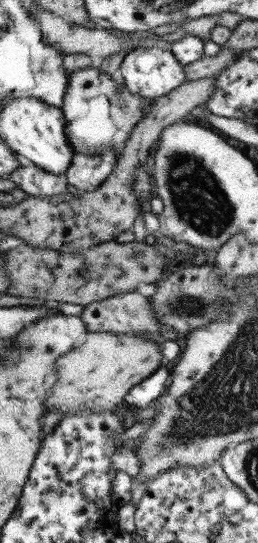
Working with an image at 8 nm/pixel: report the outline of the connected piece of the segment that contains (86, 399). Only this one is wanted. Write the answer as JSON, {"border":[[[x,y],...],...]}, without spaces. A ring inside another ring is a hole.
{"border":[[[88,332],[86,341],[73,347],[68,353],[58,357],[55,361],[58,379],[51,387],[51,392],[46,398],[44,417],[48,411],[57,409],[62,417],[71,415],[84,415],[87,412],[104,413],[105,411],[114,412],[123,407],[126,394],[146,378],[154,375],[160,366],[165,365],[166,361],[160,352],[160,346],[153,340],[145,339],[140,334],[112,334],[106,332]]]}

